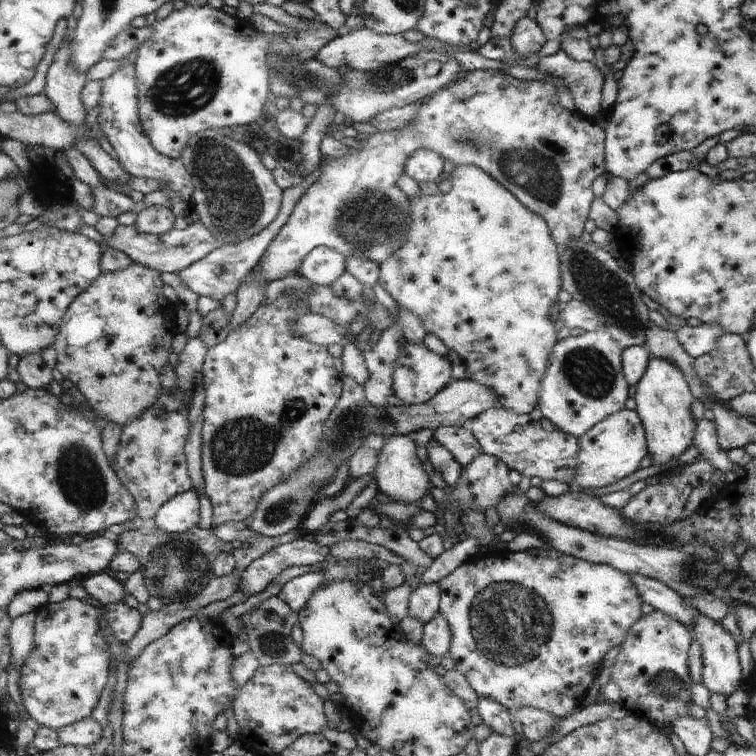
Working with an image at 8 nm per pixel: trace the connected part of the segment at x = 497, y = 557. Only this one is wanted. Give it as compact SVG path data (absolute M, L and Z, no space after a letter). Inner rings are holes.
M537 548L526 551L501 551L481 556L470 557L462 565L459 565L448 577L441 579L440 584L440 612L449 621L452 628L452 643L450 656L457 661L457 670L467 678L475 692L481 697L495 699L508 708L510 712L525 707L533 707L551 713L558 719L571 715L578 706L583 707L583 700L589 692L589 688L595 684L595 678L603 672L603 654L613 648L615 644L622 642L631 625L639 620L642 613L639 611L642 597L635 590L634 583L630 581L628 574L613 567L592 563L585 559L566 555L555 548L542 550Z

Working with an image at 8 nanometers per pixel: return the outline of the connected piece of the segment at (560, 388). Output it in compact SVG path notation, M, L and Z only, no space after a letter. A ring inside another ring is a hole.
M605 331L575 333L554 346L550 366L542 378L538 408L556 429L582 437L607 415L626 408L628 384L621 372L622 348Z

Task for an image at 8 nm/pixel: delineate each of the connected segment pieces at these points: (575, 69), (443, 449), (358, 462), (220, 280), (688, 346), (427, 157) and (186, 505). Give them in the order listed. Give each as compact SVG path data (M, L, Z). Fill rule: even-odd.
M559 50L554 55L539 58L535 69L551 78L561 78L573 96L575 110L585 118L593 120L603 114L604 78L593 62L575 61Z
M433 438L427 444L427 456L435 470L439 471L443 476L444 482L447 484L446 490L453 490L457 487L462 478L464 466L459 464L455 455L451 454L446 446Z
M380 434L371 436L366 440L366 443L356 451L353 458L348 462L352 480L367 477L377 470L380 454L386 443L386 438Z
M300 184L283 190L283 204L281 204L279 216L265 230L262 230L258 235L252 236L245 241L238 242L237 244L225 244L221 248L214 250L209 256L203 258L203 260L193 263L189 268L179 272L181 280L199 296L210 296L211 298L217 299L219 303L227 295L236 293L240 285L246 280L246 277L259 264L259 261L269 248L269 245L274 241L274 238L287 224L296 203L303 197L306 191Z
M713 321L699 323L694 327L677 327L675 338L690 357L697 358L713 350L714 343L723 333L723 327L717 321Z
M419 149L406 162L406 174L418 184L435 182L443 174L445 159L435 151Z
M193 488L175 496L159 509L154 518L158 527L168 533L185 534L201 522L199 492Z

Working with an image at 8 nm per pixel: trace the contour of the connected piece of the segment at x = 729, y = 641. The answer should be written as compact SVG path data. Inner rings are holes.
M703 613L693 615L691 619L690 630L693 640L700 646L700 655L702 658L702 685L709 692L717 692L728 697L733 691L737 690L735 685L740 679L739 661L737 660L737 644L732 636L712 618Z

